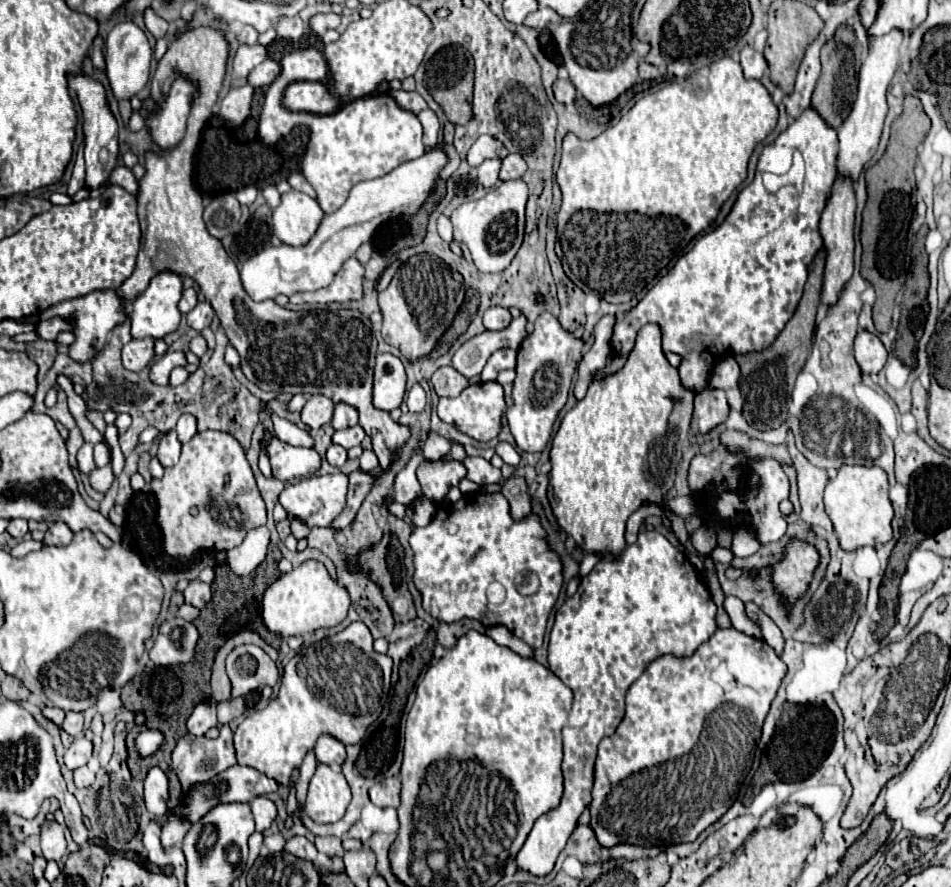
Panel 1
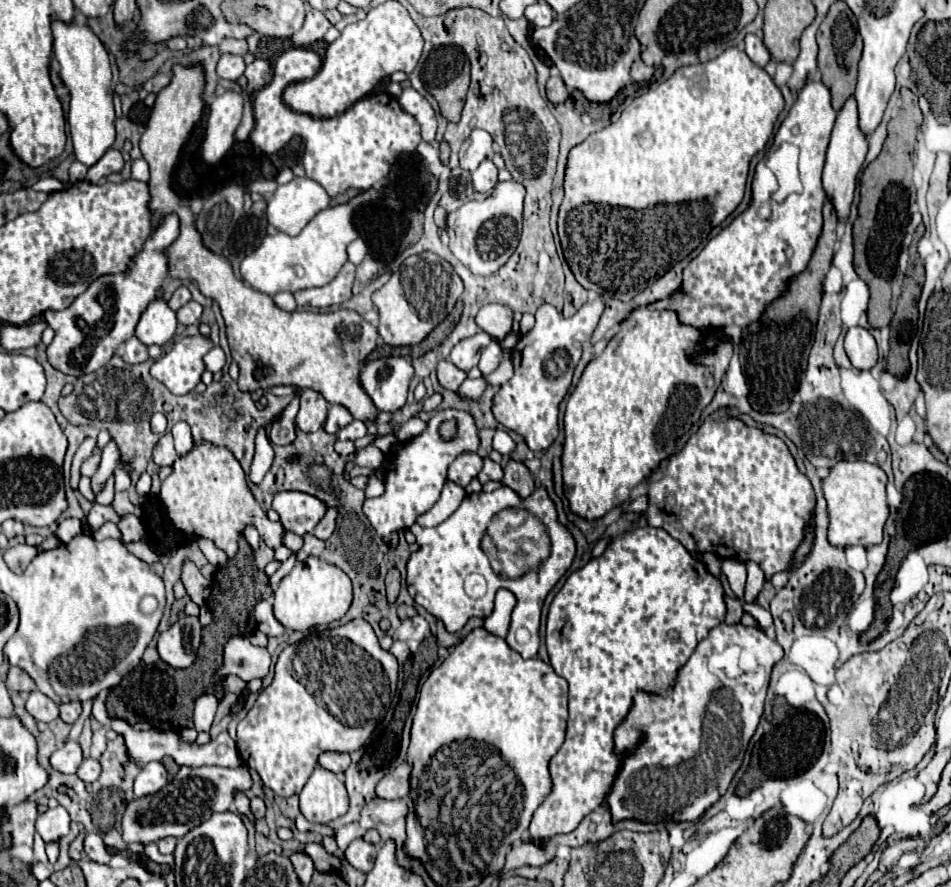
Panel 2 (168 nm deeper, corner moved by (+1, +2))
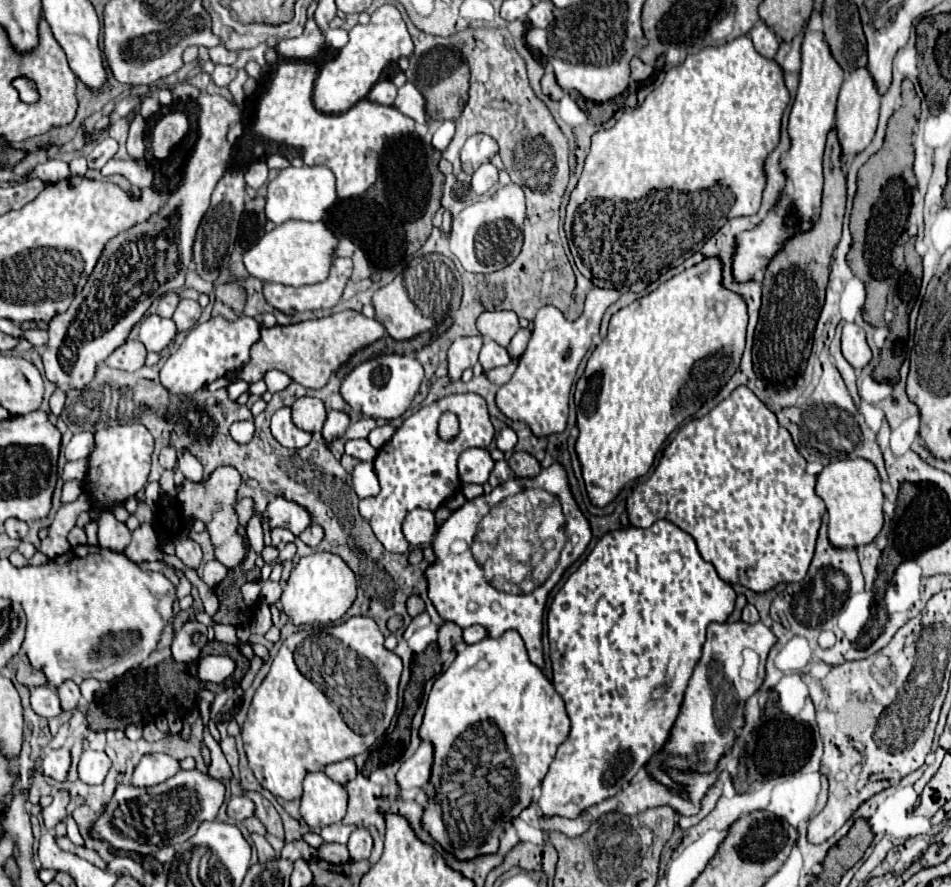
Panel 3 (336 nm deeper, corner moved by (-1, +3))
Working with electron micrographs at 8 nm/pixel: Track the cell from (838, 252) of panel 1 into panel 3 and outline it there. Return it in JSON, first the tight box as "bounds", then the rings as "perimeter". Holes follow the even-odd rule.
{"bounds":[836,68,880,164],"perimeter":[[[856,68],[850,72],[850,76],[844,80],[840,96],[838,96],[838,110],[836,110],[836,128],[838,128],[838,140],[842,144],[842,162],[848,164],[848,158],[864,150],[870,140],[874,138],[876,124],[878,124],[878,110],[880,110],[880,92],[874,84],[874,78],[870,76],[868,68]]]}

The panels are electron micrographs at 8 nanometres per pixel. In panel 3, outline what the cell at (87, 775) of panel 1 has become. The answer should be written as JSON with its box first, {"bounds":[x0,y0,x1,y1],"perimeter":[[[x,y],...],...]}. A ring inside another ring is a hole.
{"bounds":[78,750,110,784],"perimeter":[[[84,750],[78,762],[78,778],[84,784],[102,784],[108,770],[110,770],[110,758],[106,756],[106,752]]]}

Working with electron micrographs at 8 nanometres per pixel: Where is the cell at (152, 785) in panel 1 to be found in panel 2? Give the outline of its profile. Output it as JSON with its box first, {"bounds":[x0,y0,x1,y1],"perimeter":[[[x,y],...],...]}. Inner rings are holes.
{"bounds":[134,761,166,797],"perimeter":[[[152,761],[142,767],[140,775],[134,781],[134,797],[146,797],[158,793],[166,785],[166,769],[162,763]]]}

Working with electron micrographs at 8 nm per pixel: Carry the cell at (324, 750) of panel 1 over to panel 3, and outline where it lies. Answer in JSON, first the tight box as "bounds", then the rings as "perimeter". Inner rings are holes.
{"bounds":[324,758,356,784],"perimeter":[[[348,758],[348,760],[342,760],[342,762],[336,762],[336,764],[326,766],[324,772],[326,772],[326,776],[332,778],[334,782],[346,784],[346,782],[350,782],[352,778],[356,778],[356,764],[354,764],[354,760]]]}

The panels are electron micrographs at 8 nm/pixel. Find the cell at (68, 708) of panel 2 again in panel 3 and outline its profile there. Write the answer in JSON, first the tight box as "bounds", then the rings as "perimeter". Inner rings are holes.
{"bounds":[58,680,80,710],"perimeter":[[[66,680],[58,688],[58,696],[60,696],[60,704],[62,704],[64,710],[74,710],[78,706],[78,702],[80,702],[80,688],[72,680]]]}

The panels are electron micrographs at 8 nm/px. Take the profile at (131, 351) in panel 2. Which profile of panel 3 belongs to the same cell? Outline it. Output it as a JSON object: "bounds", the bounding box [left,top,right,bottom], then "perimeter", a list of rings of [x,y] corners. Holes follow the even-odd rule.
{"bounds":[106,340,146,372],"perimeter":[[[126,340],[122,346],[118,346],[106,358],[106,364],[110,368],[134,372],[134,370],[138,370],[138,368],[144,366],[144,358],[146,358],[146,348],[138,340]]]}

